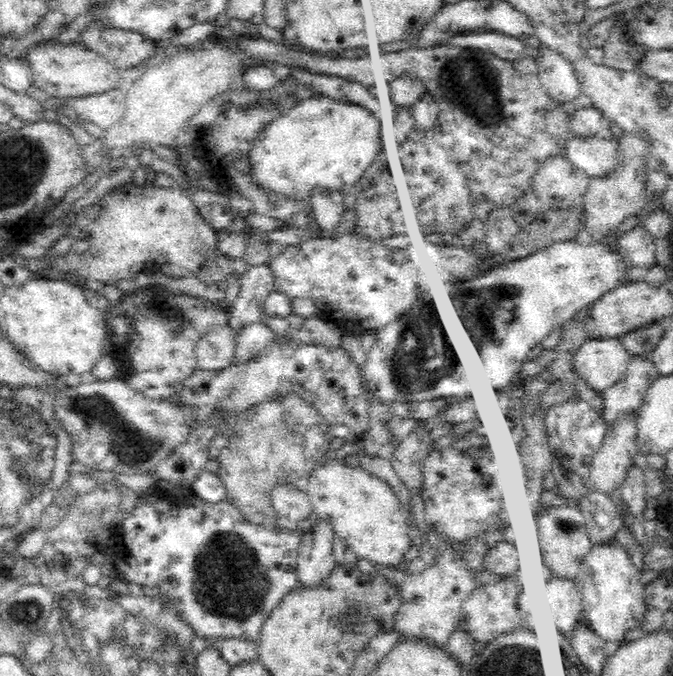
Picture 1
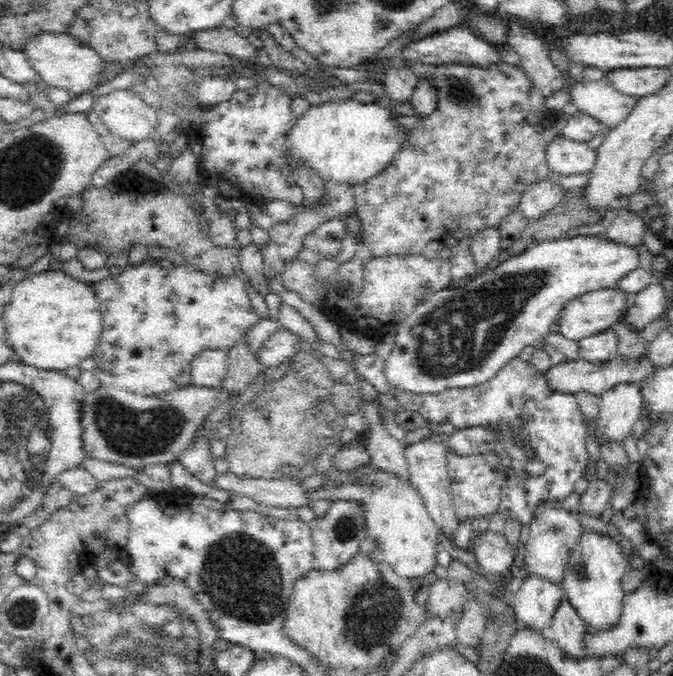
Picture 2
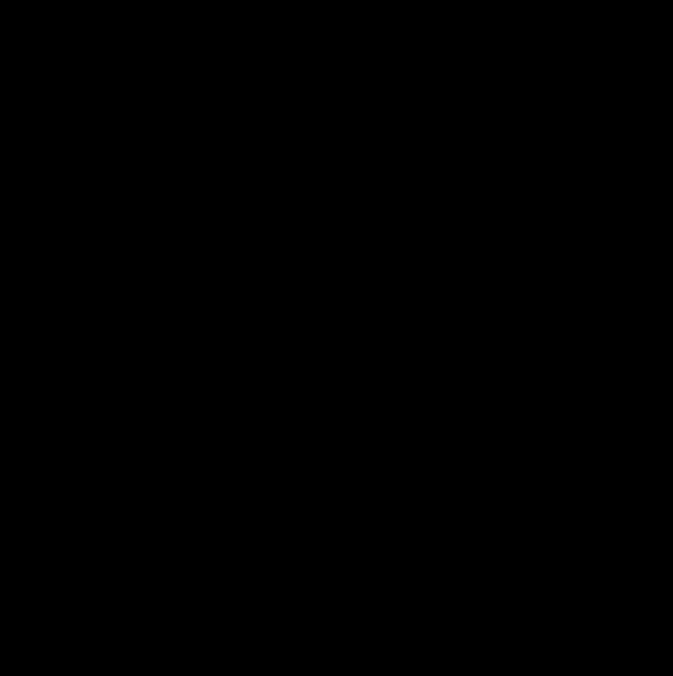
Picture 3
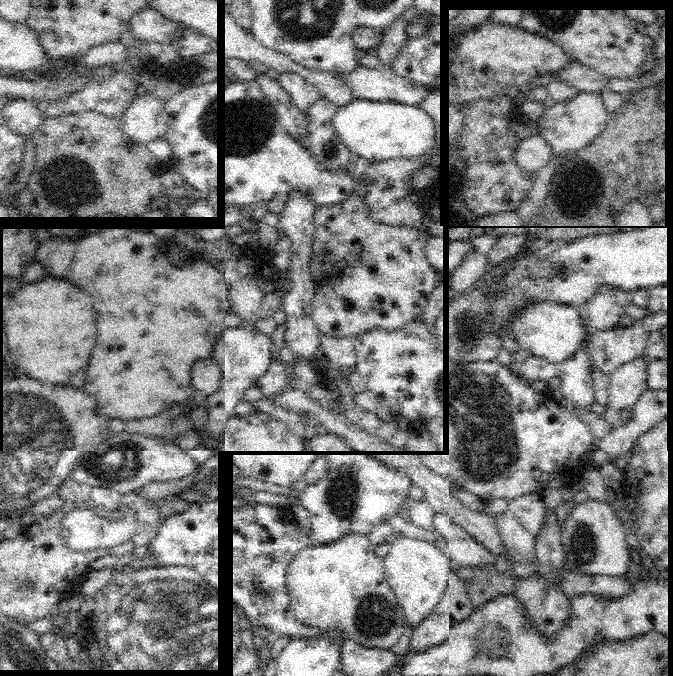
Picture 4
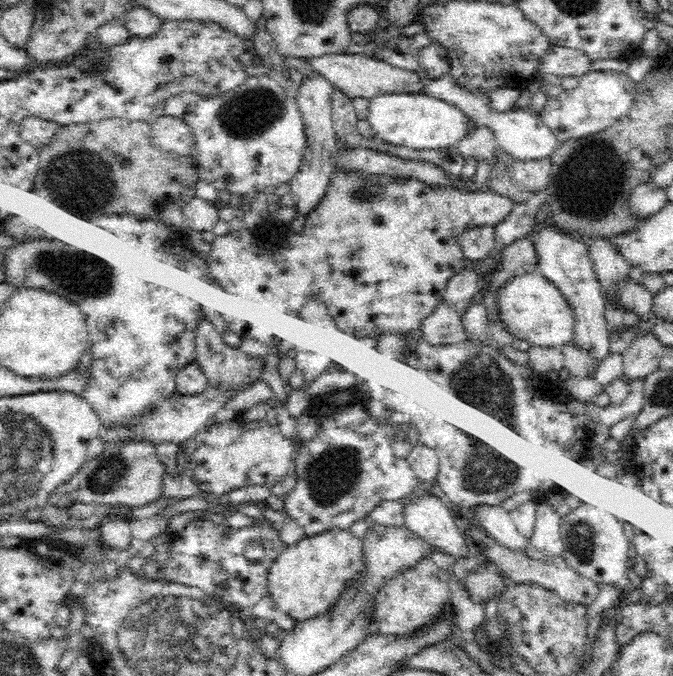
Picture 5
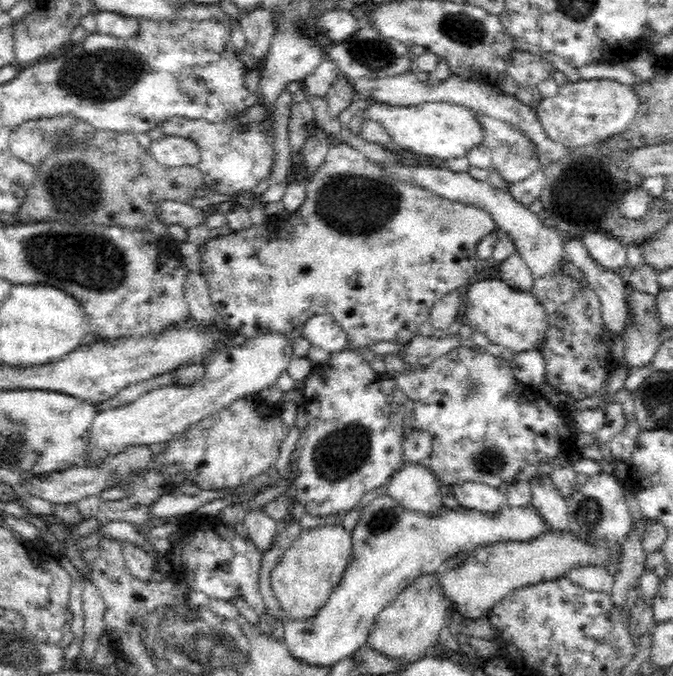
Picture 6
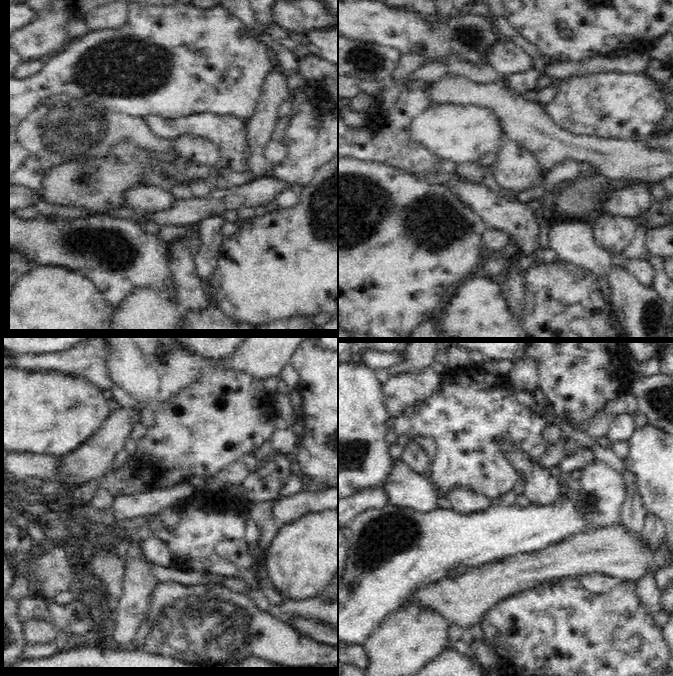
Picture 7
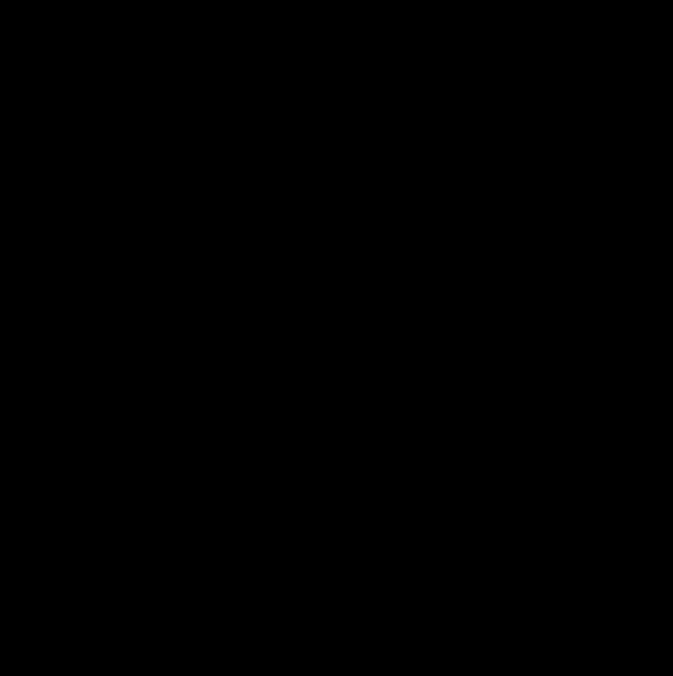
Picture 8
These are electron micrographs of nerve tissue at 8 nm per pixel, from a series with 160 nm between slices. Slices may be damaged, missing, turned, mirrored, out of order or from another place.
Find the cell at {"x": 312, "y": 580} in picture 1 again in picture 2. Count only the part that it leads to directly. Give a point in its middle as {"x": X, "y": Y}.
{"x": 338, "y": 534}

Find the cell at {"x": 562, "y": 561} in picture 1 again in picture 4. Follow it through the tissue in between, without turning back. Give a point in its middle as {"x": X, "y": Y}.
{"x": 531, "y": 510}

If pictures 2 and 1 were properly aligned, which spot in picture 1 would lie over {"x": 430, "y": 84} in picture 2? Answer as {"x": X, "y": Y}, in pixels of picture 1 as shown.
{"x": 433, "y": 78}

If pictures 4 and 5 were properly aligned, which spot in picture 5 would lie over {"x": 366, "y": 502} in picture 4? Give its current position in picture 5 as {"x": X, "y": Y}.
{"x": 355, "y": 504}

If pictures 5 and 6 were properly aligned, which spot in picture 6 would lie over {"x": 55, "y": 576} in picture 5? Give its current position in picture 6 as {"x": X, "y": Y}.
{"x": 64, "y": 569}

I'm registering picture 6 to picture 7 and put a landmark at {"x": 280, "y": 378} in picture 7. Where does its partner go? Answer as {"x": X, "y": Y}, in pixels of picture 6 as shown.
{"x": 282, "y": 386}

